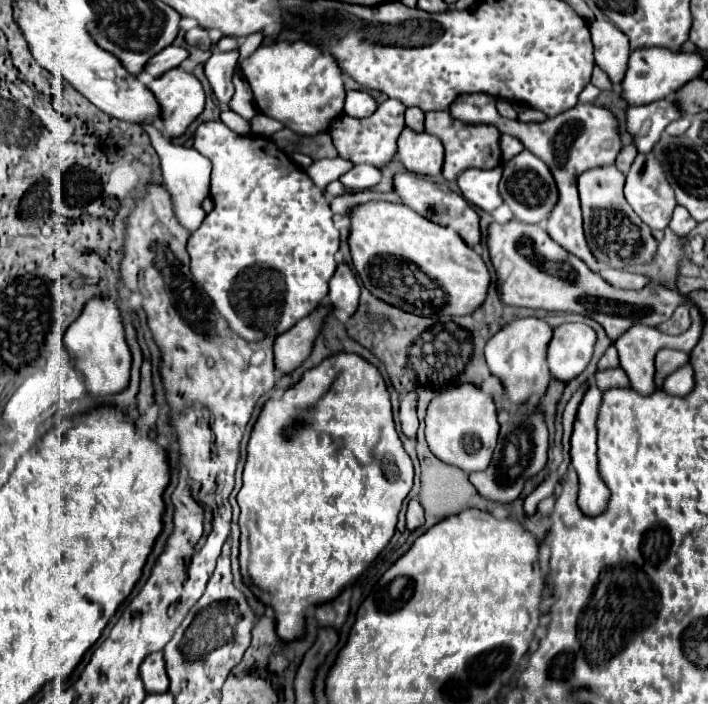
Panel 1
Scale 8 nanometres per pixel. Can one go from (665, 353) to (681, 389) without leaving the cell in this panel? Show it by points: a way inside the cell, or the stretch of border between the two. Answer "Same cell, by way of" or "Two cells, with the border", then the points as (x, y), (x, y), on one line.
Two cells, with the border (662, 389), (664, 380), (669, 375), (672, 375), (674, 370), (677, 370), (689, 361)

